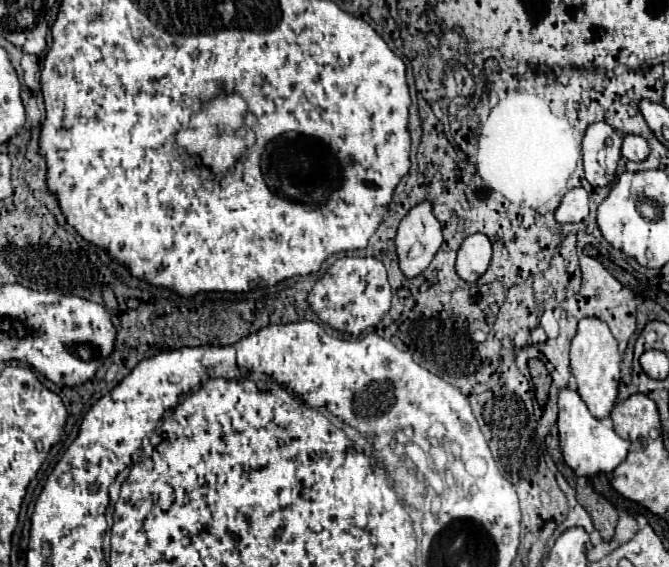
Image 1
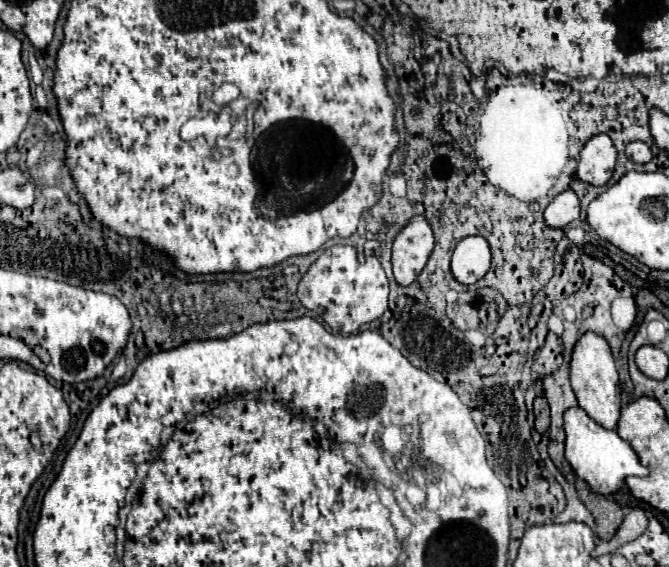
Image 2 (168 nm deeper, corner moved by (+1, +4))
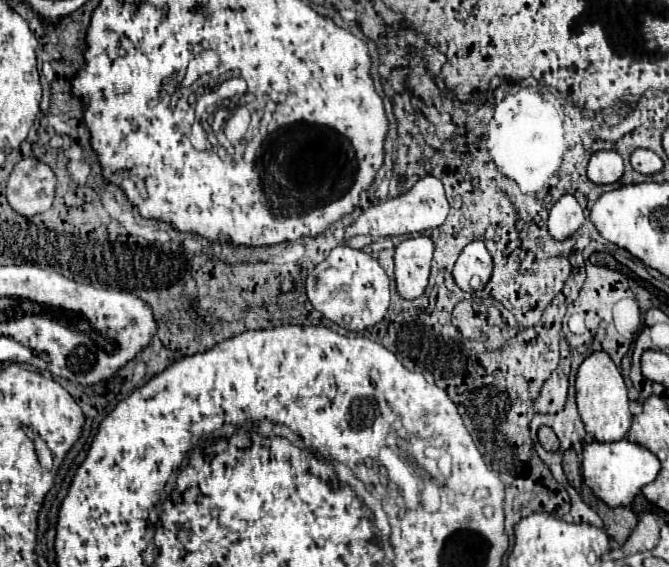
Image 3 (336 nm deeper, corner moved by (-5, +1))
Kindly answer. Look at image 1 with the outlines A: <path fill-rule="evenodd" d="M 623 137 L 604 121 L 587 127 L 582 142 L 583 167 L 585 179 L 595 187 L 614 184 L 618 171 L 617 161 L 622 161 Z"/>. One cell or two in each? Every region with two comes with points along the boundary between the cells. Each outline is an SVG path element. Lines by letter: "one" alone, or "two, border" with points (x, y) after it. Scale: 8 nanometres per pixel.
A: one

